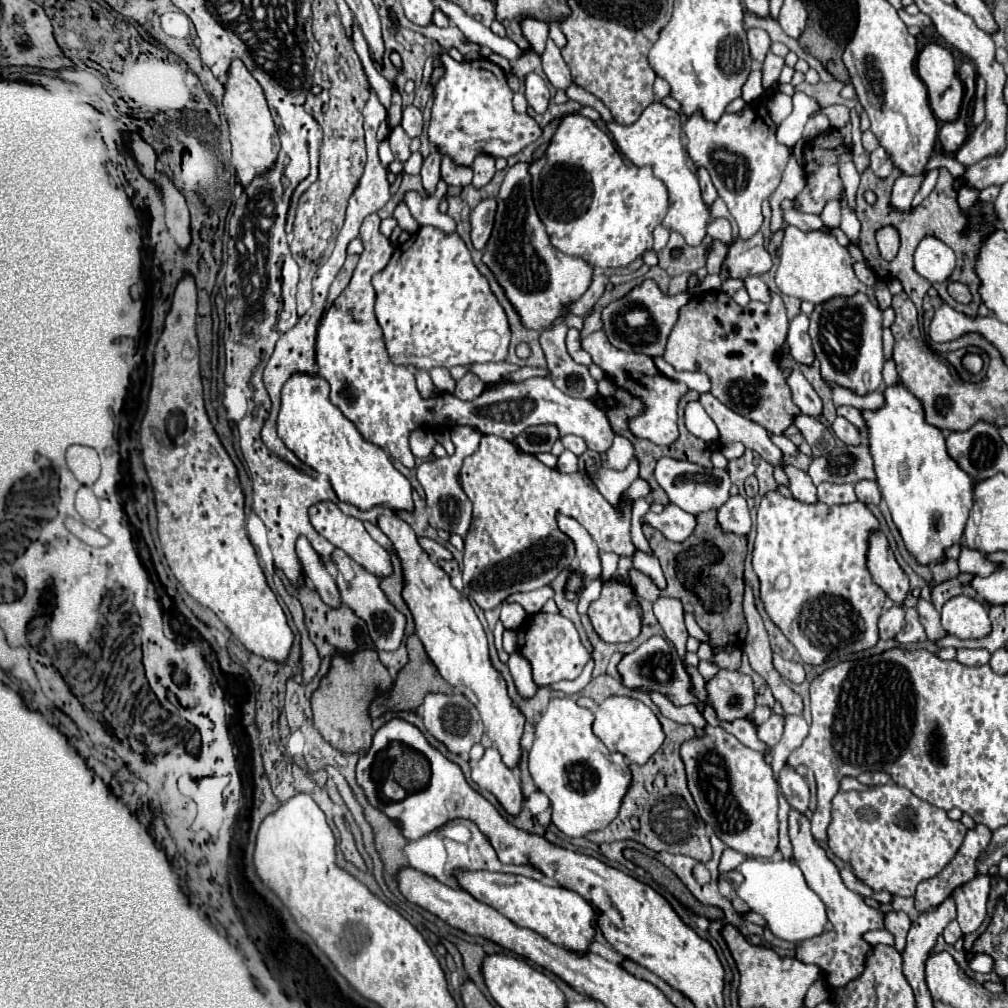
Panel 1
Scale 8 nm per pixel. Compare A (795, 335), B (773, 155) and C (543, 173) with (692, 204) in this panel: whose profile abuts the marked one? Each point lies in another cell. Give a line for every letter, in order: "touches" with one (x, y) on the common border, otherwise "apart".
A: apart
B: touches (684, 141)
C: touches (658, 178)

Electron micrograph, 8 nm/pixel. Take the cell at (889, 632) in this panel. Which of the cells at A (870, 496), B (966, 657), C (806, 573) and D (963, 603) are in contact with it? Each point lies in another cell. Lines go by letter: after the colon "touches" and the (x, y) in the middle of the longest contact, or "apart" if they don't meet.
A: apart
B: apart
C: touches (877, 624)
D: apart

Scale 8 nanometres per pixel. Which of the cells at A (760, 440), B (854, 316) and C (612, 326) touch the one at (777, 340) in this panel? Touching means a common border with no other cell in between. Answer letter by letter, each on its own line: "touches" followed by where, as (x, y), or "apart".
A: touches (739, 413)
B: apart
C: touches (673, 326)

